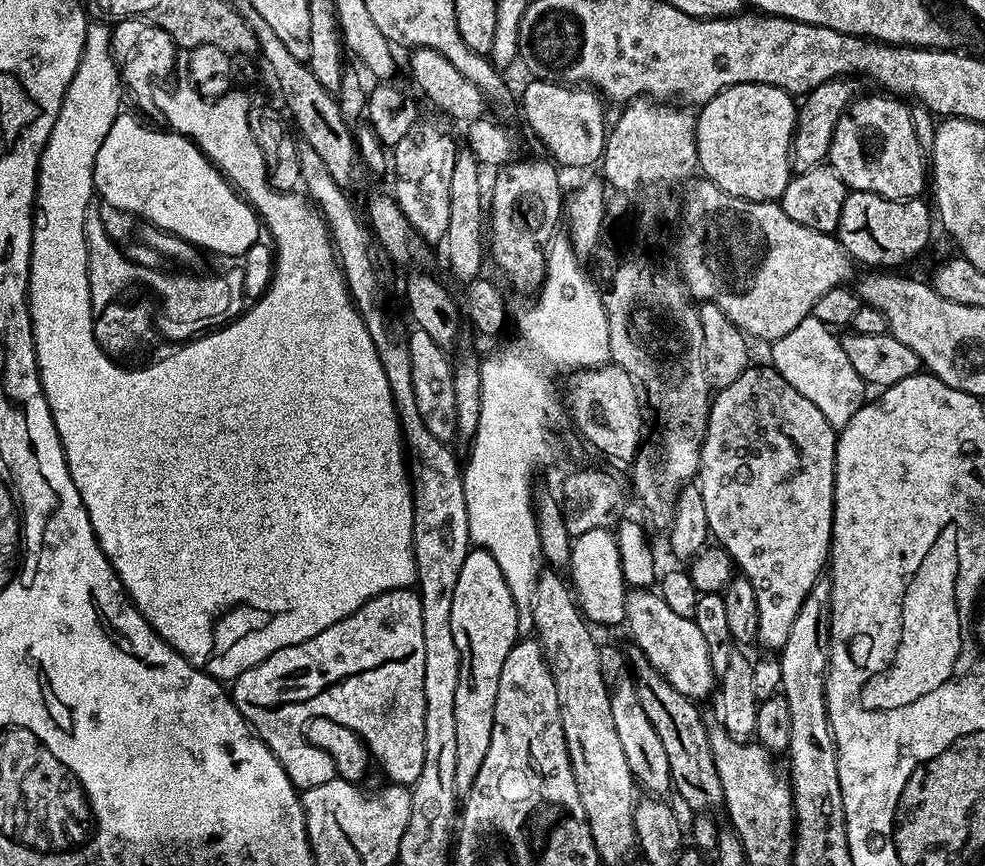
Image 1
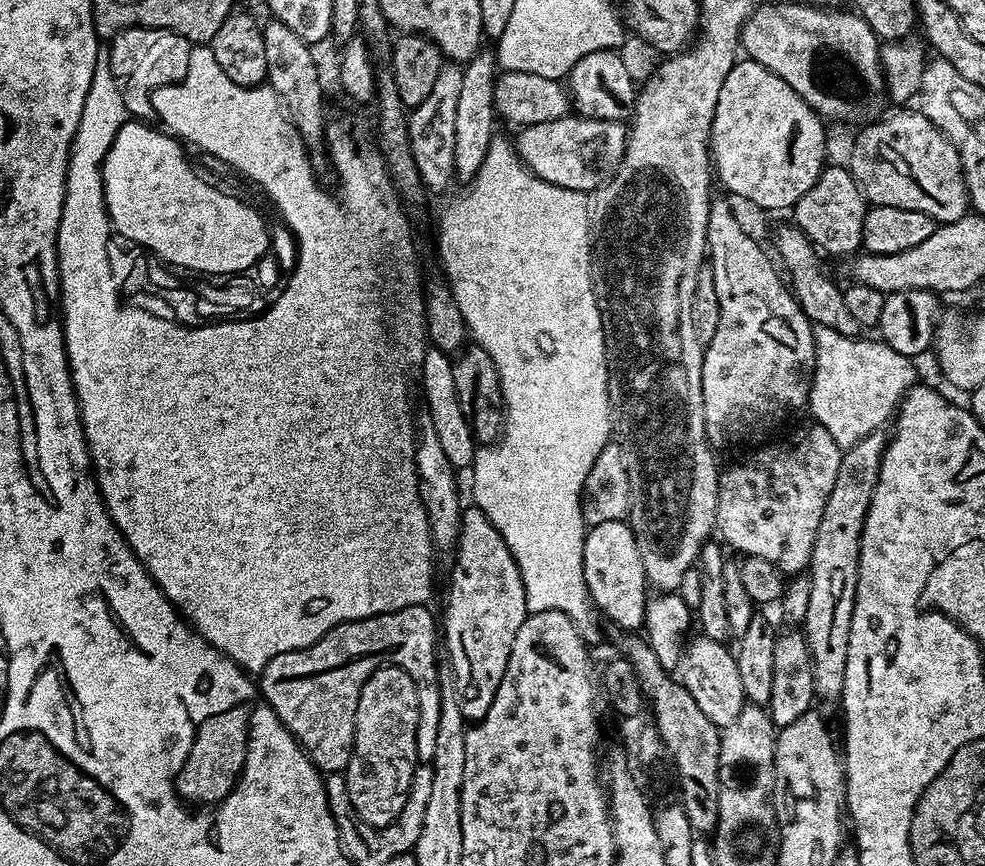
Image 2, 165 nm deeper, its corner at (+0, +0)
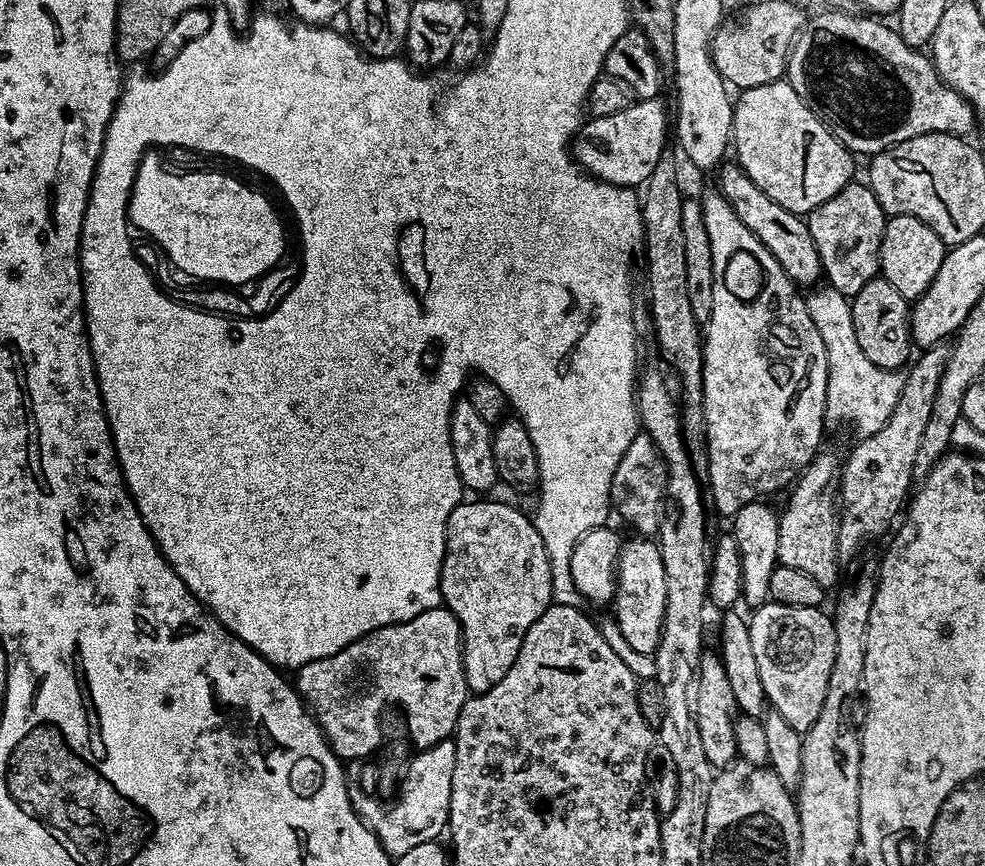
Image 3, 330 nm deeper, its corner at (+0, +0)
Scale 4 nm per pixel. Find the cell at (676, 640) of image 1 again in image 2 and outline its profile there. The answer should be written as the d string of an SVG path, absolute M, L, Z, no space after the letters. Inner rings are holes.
M703 634L697 635L697 640L687 645L682 661L683 668L682 683L684 689L698 702L702 714L710 718L717 728L723 730L729 728L738 718L738 714L743 710L746 703L742 681L738 675L738 662L733 649L719 640L711 640Z

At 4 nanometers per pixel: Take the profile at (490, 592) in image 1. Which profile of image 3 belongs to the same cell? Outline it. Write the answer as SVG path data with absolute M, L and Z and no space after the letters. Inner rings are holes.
M472 498L472 501L461 502L450 514L450 518L444 527L444 561L440 567L440 599L443 607L449 608L454 618L460 623L460 642L464 654L464 678L469 693L479 694L490 690L490 686L498 686L502 678L506 678L506 670L514 666L514 658L518 658L518 650L522 646L522 638L534 622L546 611L552 599L552 567L546 546L538 534L535 523L524 512L519 512L512 504L503 504L500 500L488 500L492 498Z

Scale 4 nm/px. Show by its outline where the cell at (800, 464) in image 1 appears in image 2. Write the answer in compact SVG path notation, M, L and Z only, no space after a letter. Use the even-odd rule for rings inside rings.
M807 423L785 440L764 444L745 460L725 467L718 482L715 531L718 536L720 532L719 539L744 556L766 558L785 574L803 573L811 565L814 534L818 534L826 498L834 490L842 455L838 442L821 424Z

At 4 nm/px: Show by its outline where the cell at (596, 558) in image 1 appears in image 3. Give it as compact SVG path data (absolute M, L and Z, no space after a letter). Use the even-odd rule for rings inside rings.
M632 538L623 545L616 559L616 594L614 619L622 638L633 650L655 656L666 614L666 566L662 566L659 543L652 538Z

